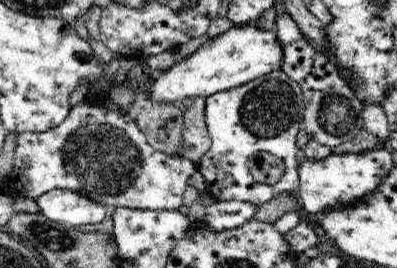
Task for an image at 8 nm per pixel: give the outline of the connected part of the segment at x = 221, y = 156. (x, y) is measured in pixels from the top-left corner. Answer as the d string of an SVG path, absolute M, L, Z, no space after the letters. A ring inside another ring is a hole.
M280 69L206 97L205 122L212 145L199 159L197 169L204 176L209 195L215 202L236 200L262 206L281 193L299 192L298 157L301 151L297 135L304 119L304 108L305 95L299 83ZM260 151L268 151L285 163L283 176L273 185L255 181L248 171L247 161Z

